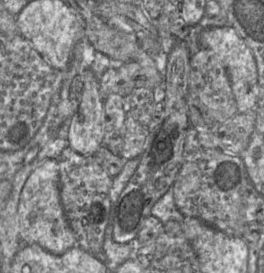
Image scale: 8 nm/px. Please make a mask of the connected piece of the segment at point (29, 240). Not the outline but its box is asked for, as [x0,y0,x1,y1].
[18,160,77,255]

